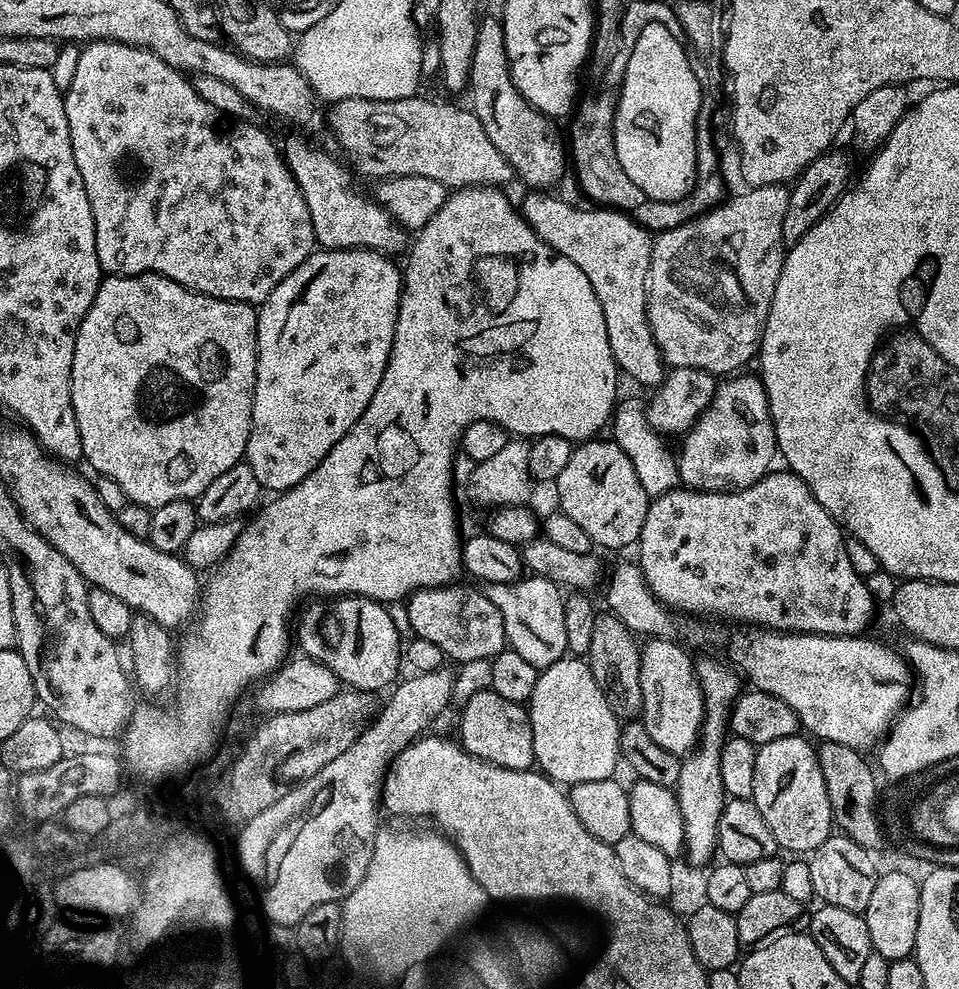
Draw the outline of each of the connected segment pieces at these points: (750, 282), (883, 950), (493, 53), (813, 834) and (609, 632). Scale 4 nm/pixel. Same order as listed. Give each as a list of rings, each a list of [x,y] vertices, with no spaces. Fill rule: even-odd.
[[[771,184],[761,188],[749,187],[744,191],[748,192],[733,200],[717,203],[690,222],[659,233],[652,241],[648,271],[648,321],[665,365],[697,368],[713,374],[732,374],[743,369],[748,360],[757,355],[768,307],[774,298],[774,286],[778,286],[786,255],[782,218],[786,218],[789,189],[783,184]]]
[[[881,871],[870,893],[870,903],[863,912],[866,930],[870,930],[872,950],[882,954],[889,962],[907,960],[915,953],[918,938],[918,906],[920,905],[920,880],[908,872]]]
[[[485,15],[478,26],[478,42],[474,42],[474,58],[470,62],[469,91],[472,92],[470,111],[482,122],[482,130],[490,142],[498,146],[512,166],[513,173],[532,190],[548,190],[559,185],[566,175],[566,144],[560,141],[549,117],[543,116],[516,88],[508,69],[508,55],[504,49],[504,25],[499,19]]]
[[[797,734],[766,742],[756,750],[751,800],[758,806],[762,818],[766,818],[777,845],[783,851],[785,848],[792,852],[788,854],[811,854],[834,832],[830,794],[826,794],[826,778],[822,778],[816,749],[811,739]]]
[[[604,610],[594,622],[594,635],[586,657],[589,670],[594,674],[598,686],[610,702],[617,720],[627,722],[637,719],[642,713],[642,670],[640,669],[641,645],[637,637],[611,612]]]

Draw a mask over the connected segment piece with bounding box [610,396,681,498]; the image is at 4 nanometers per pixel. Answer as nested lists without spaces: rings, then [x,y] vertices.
[[[638,396],[624,397],[617,403],[610,421],[610,434],[619,447],[630,458],[634,465],[634,472],[642,490],[650,498],[661,496],[670,490],[679,487],[680,468],[677,455],[666,446],[665,440],[650,426],[648,418],[647,399]]]

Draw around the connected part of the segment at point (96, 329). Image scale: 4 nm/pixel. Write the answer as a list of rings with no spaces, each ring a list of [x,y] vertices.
[[[143,272],[137,276],[105,275],[94,294],[94,302],[80,323],[74,342],[72,363],[72,405],[78,422],[78,434],[84,451],[83,459],[93,468],[93,473],[114,478],[128,495],[129,501],[146,509],[166,506],[175,500],[195,501],[230,466],[241,463],[248,451],[252,429],[252,399],[256,385],[256,314],[257,309],[237,300],[219,300],[201,292],[190,290],[158,272]]]

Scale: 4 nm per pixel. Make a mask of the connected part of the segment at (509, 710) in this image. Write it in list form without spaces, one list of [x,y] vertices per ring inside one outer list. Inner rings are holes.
[[[491,688],[482,690],[474,694],[470,699],[463,701],[460,712],[460,736],[459,743],[464,745],[468,752],[478,758],[482,758],[491,764],[497,764],[510,770],[529,770],[536,764],[536,755],[534,754],[534,734],[530,726],[530,718],[525,705],[518,702],[510,702],[502,694],[492,691]]]

